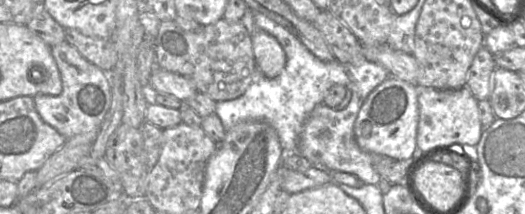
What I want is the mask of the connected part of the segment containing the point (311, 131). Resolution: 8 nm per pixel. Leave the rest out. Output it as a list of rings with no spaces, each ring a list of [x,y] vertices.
[[[354,84],[350,103],[343,110],[336,111],[324,103],[318,104],[306,120],[298,141],[298,153],[306,158],[313,167],[328,173],[338,170],[355,175],[365,184],[377,185],[381,179],[376,170],[384,156],[362,151],[354,137],[354,123],[358,116],[357,86]]]

